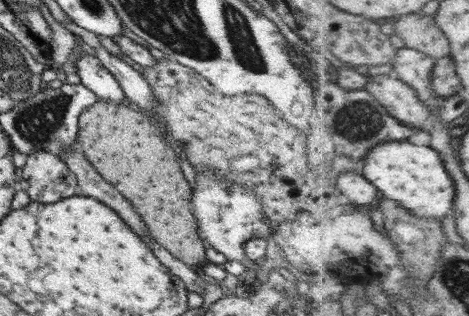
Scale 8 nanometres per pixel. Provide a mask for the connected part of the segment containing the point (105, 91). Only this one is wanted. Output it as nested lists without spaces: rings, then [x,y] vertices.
[[[82,52],[75,63],[76,73],[82,84],[103,102],[122,104],[127,102],[116,78],[106,69],[97,56]]]

